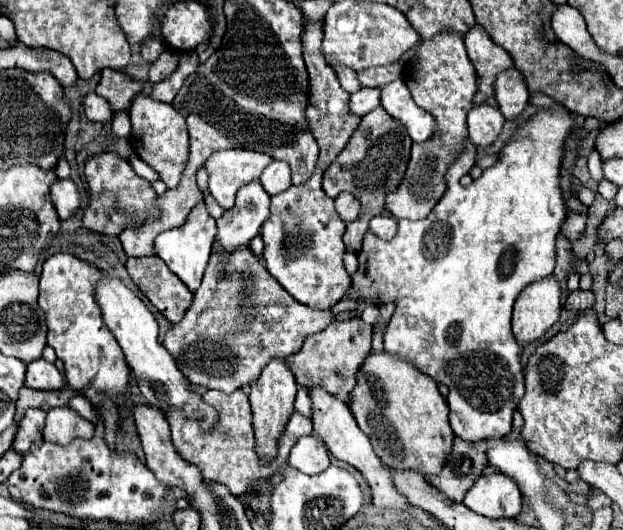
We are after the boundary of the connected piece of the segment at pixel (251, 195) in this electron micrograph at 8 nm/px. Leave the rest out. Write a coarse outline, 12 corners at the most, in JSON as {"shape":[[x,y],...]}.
{"shape":[[258,181],[238,191],[218,219],[226,251],[248,245],[268,215],[270,195]]}

